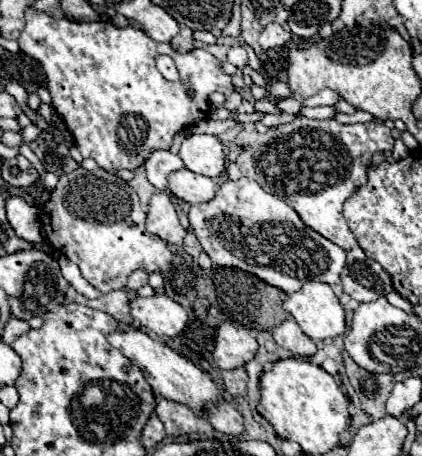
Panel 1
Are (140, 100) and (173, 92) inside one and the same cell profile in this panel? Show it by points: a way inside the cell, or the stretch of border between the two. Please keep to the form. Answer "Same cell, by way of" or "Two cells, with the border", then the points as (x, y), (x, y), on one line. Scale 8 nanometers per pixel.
Same cell, by way of (153, 97)

